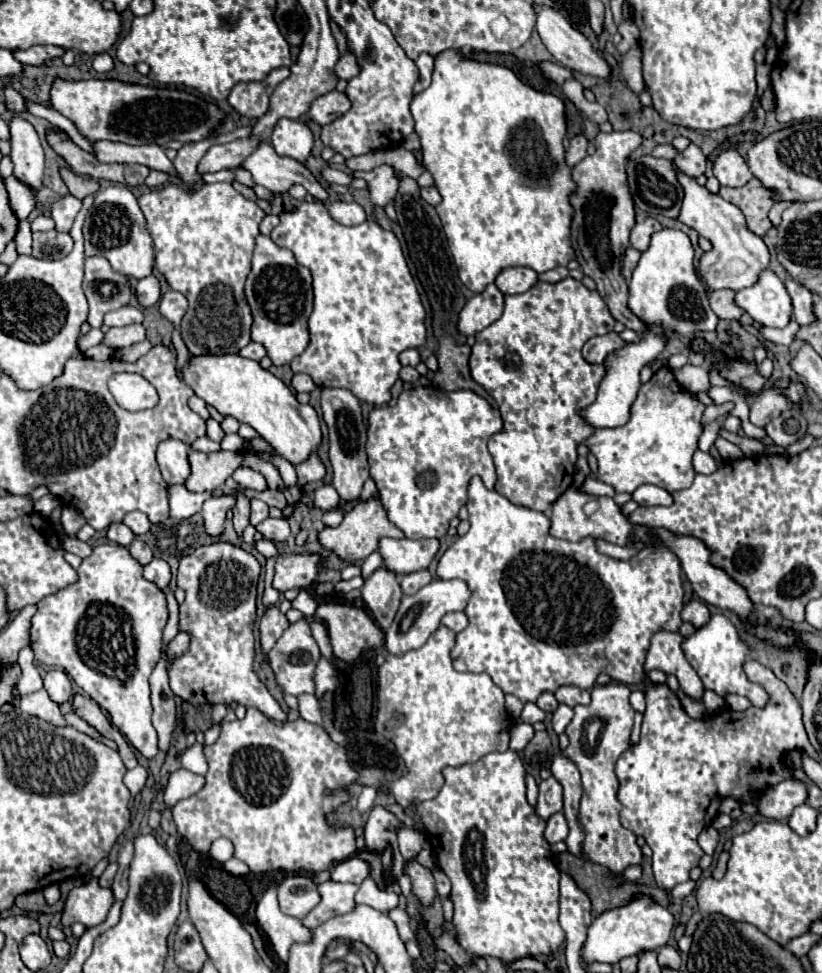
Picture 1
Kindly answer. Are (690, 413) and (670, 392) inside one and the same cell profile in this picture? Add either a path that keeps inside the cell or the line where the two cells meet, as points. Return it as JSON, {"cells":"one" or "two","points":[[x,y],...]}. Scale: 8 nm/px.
{"cells":"one","points":[[681,399]]}

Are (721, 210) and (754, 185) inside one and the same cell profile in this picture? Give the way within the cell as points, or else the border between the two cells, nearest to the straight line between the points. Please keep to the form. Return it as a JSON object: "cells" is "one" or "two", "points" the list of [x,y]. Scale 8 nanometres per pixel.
{"cells":"two","points":[[719,194],[722,199],[740,208],[746,220],[746,227],[752,233],[762,238]]}

